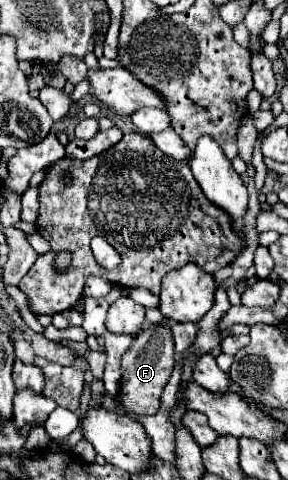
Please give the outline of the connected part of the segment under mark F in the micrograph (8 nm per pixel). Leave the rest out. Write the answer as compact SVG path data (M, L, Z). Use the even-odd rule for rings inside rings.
M167 322L145 328L137 334L131 348L125 352L121 370L123 370L123 388L119 402L125 406L127 414L155 414L159 408L159 398L165 384L171 378L175 364L175 346L173 334Z

